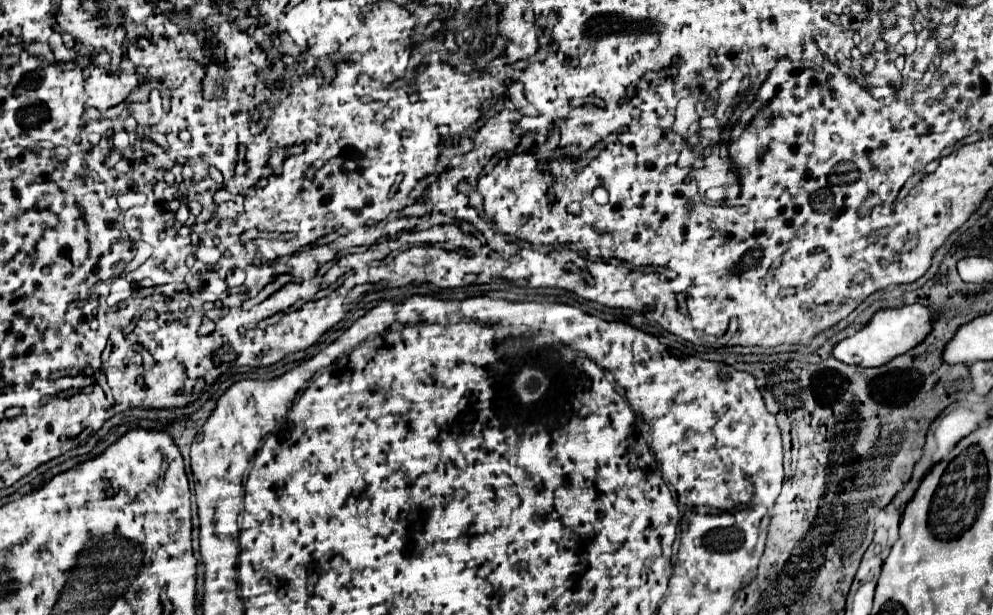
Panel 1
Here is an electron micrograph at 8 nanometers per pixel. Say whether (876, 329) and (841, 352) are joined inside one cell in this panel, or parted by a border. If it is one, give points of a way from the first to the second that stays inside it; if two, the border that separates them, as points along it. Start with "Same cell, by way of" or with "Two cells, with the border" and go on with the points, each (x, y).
Same cell, by way of (861, 345)

